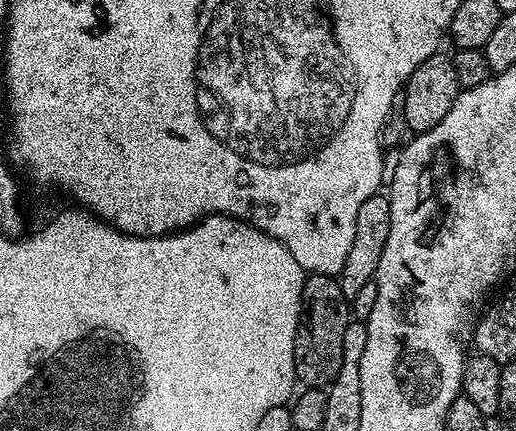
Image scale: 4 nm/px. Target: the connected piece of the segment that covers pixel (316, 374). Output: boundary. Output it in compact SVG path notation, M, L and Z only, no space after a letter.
M307 274L303 280L303 312L295 333L295 377L304 387L327 388L341 372L345 348L345 328L353 321L351 303L341 292L338 277L329 274Z

